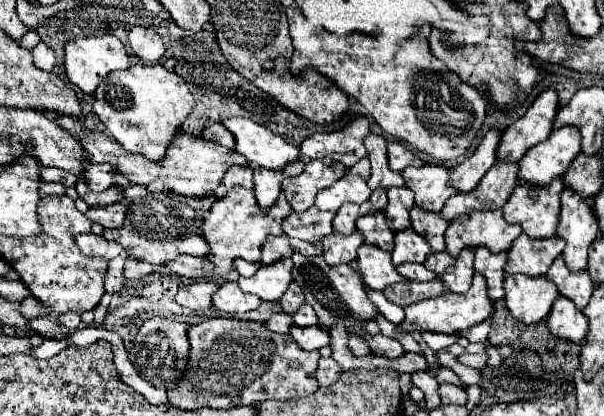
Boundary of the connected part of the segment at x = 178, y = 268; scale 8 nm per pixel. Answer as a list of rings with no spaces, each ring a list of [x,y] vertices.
[[[184,254],[169,262],[167,266],[177,275],[188,279],[215,278],[213,266],[207,258],[195,258]]]

